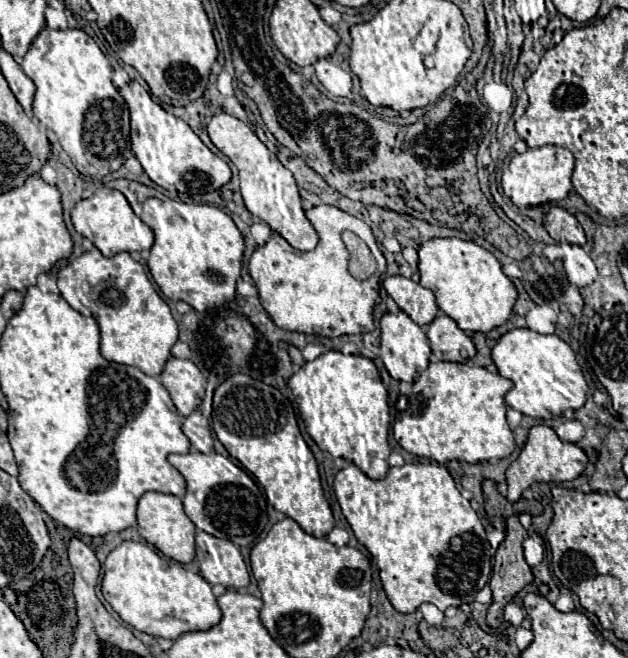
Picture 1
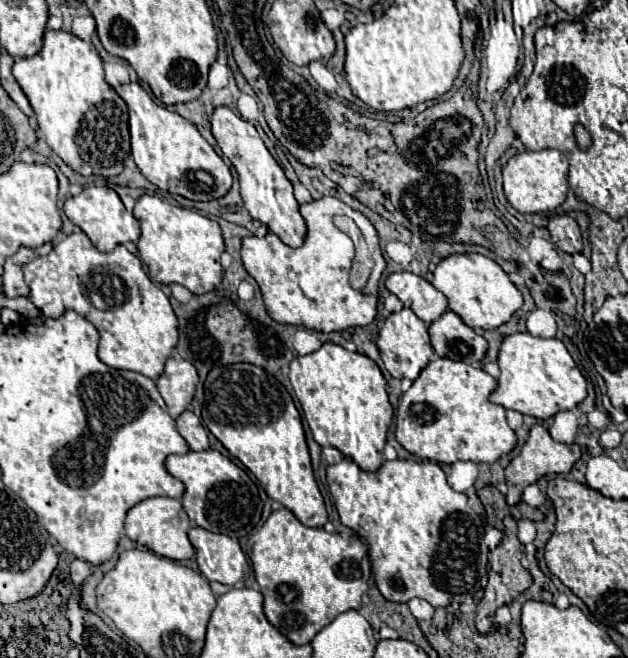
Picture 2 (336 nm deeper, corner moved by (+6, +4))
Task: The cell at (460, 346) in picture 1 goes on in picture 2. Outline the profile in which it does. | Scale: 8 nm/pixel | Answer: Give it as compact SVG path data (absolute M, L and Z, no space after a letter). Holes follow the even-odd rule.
M446 310L436 322L430 324L430 340L438 356L466 364L482 362L488 350L484 336L466 326L462 318L452 310Z

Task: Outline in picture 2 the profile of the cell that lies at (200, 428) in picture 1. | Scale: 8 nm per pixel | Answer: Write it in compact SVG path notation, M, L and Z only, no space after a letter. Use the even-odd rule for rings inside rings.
M190 410L182 412L182 416L176 418L176 428L182 434L182 438L188 442L188 446L196 452L200 450L208 450L208 432L202 426L202 422L198 420L198 416Z

